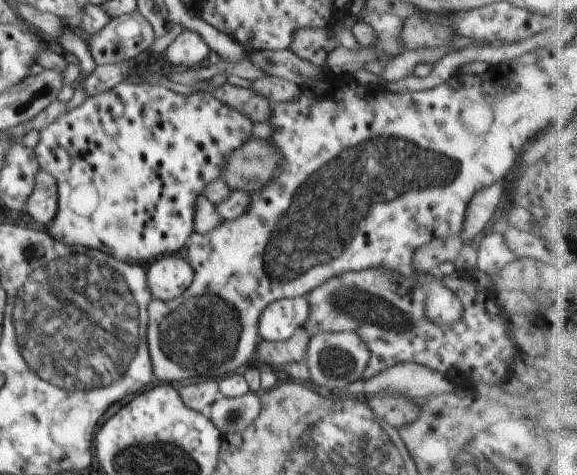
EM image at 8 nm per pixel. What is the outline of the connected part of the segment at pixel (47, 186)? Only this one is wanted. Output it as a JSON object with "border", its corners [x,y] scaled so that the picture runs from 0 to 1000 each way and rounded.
{"border":[[[69,356],[61,375],[57,406],[50,413],[42,444],[68,472],[81,476],[95,461],[99,438],[95,375],[85,362]]]}

